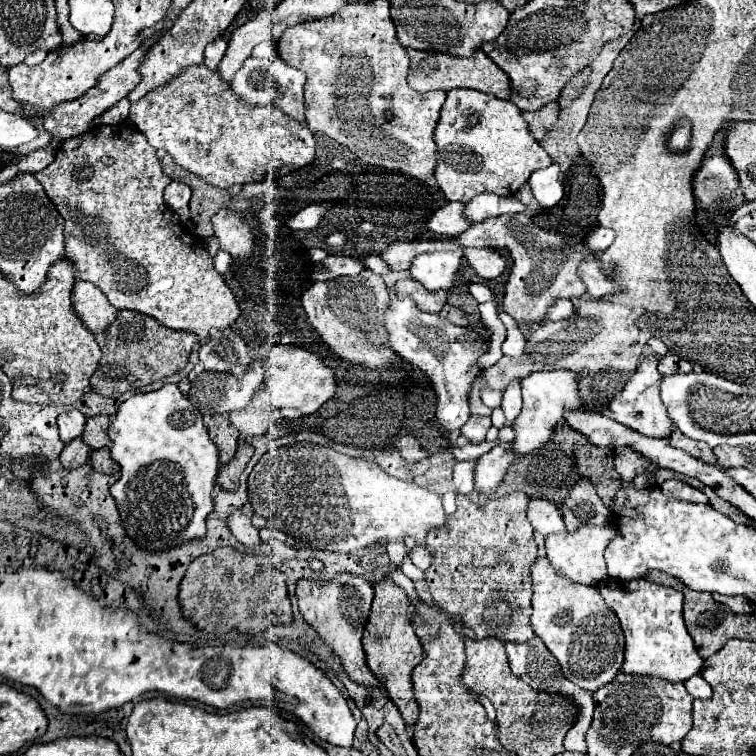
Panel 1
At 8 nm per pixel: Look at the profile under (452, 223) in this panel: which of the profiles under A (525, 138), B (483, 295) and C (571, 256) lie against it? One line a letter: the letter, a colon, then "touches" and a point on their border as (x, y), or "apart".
A: touches (457, 201)
B: apart
C: touches (458, 235)

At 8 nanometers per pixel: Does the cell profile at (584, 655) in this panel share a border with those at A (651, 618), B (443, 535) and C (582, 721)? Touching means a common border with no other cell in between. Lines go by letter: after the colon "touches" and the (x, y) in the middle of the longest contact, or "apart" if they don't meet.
A: touches (619, 624)
B: touches (531, 596)
C: touches (560, 665)

